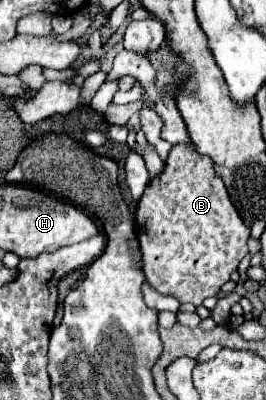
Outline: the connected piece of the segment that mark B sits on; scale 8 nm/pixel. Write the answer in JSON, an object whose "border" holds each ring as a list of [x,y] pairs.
{"border":[[[178,144],[170,150],[170,156],[164,164],[164,172],[150,180],[146,186],[136,212],[136,234],[142,248],[142,260],[144,260],[144,272],[148,282],[166,296],[176,298],[178,302],[190,302],[194,306],[200,306],[206,298],[216,296],[230,280],[230,274],[238,268],[240,260],[246,256],[246,242],[250,238],[248,226],[238,216],[234,204],[230,202],[228,190],[224,188],[224,182],[216,176],[212,168],[212,160],[206,156],[200,156],[194,146]]]}

